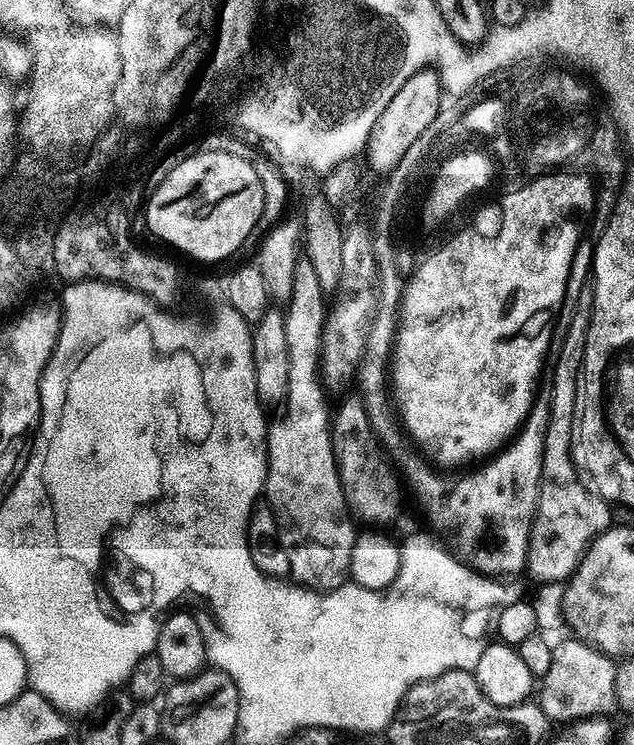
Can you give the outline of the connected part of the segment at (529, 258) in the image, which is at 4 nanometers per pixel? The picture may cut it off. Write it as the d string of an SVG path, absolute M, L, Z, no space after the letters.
M551 170L545 172L543 175L529 182L528 185L522 186L521 189L514 190L513 192L504 192L502 198L504 201L498 205L498 226L501 229L494 233L492 240L487 238L481 239L478 243L471 244L466 238L461 238L457 242L450 244L448 249L439 252L434 256L433 260L428 260L428 264L424 265L424 270L420 275L415 276L415 284L412 287L404 288L402 294L404 295L404 313L401 311L398 316L398 335L394 340L394 396L400 399L400 412L402 417L403 427L406 429L407 435L411 437L413 441L417 440L420 444L425 444L428 448L433 448L434 451L440 452L440 460L444 464L464 464L471 456L480 456L479 458L487 457L489 454L495 453L497 450L504 447L505 443L511 441L513 437L521 431L520 423L528 416L528 411L532 408L532 395L536 392L536 379L540 376L540 371L544 368L544 355L548 352L548 347L552 344L552 327L556 324L556 315L560 312L560 307L565 307L566 301L564 295L566 294L566 286L568 285L568 279L570 278L570 266L574 262L574 254L576 253L576 247L582 243L582 237L580 236L584 232L584 227L588 224L588 219L592 216L592 211L596 208L596 188L592 185L594 182L593 177L586 173L580 173L577 170L571 170L571 172L564 172L568 170Z

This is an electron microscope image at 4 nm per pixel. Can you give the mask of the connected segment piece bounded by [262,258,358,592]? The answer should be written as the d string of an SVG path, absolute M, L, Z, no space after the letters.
M307 258L301 259L294 270L292 297L287 300L284 312L286 346L290 350L290 378L282 397L284 413L268 424L268 469L262 496L265 501L268 499L268 504L272 507L281 546L296 548L292 552L292 568L296 571L295 583L315 586L321 592L333 592L349 579L351 551L354 550L358 526L342 490L340 467L336 465L336 455L332 449L330 404L328 408L328 400L324 397L324 384L320 381L325 315L326 297L318 286L314 266Z

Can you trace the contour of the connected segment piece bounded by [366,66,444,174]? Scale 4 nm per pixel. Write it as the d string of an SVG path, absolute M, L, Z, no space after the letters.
M435 67L424 68L398 94L394 96L390 106L382 110L382 118L374 122L374 130L368 135L366 157L368 164L376 172L388 174L396 167L407 152L417 147L416 143L428 132L428 127L440 116L440 99L444 96L444 88L440 85L441 73Z

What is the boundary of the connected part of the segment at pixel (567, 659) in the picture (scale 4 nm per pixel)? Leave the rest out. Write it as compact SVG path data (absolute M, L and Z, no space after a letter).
M567 638L553 647L550 658L550 670L538 684L538 703L540 709L549 721L591 720L593 718L608 718L617 711L616 695L614 694L614 676L617 661L611 656L605 656L596 648L591 648L583 640Z

